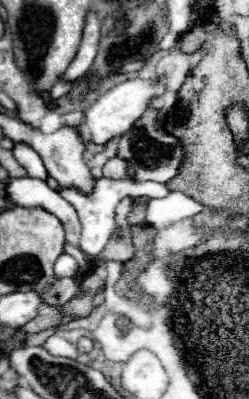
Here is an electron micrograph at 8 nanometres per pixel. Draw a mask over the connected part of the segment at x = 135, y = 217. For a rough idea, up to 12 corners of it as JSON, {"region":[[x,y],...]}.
{"region":[[137,197],[131,213],[127,215],[129,225],[145,223],[147,197]]}

